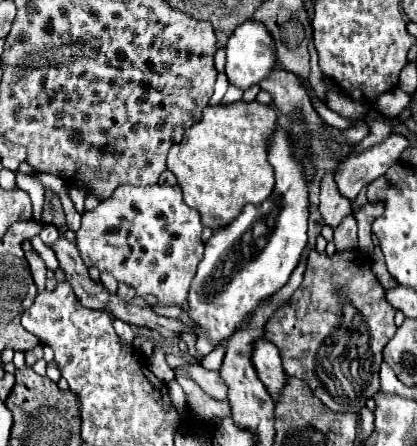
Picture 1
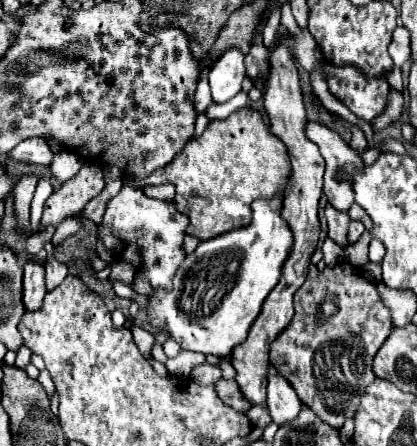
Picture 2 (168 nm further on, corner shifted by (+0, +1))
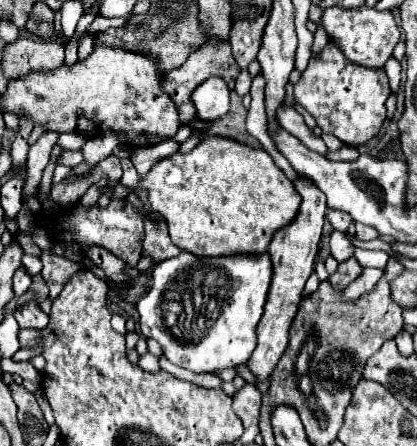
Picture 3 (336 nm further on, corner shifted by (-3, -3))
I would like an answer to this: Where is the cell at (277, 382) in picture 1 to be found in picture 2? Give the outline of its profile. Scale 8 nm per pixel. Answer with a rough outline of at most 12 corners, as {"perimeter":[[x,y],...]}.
{"perimeter":[[270,364],[268,410],[282,426],[300,412],[296,390]]}

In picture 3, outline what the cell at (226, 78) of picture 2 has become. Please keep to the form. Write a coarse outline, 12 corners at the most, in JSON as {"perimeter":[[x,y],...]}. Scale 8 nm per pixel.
{"perimeter":[[207,78],[193,90],[191,102],[201,122],[229,112],[229,86]]}

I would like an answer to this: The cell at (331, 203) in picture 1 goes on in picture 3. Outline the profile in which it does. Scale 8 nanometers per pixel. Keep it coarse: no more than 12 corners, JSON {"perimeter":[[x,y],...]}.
{"perimeter":[[331,234],[331,254],[339,264],[355,252],[347,234]]}

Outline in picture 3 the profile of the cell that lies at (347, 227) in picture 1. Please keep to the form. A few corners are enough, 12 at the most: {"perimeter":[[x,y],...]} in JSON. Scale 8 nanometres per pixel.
{"perimeter":[[355,224],[359,240],[375,240],[379,232],[367,224]]}

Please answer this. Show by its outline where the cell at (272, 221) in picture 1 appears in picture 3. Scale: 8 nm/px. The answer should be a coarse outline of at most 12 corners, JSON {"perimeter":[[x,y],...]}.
{"perimeter":[[269,254],[153,270],[139,330],[195,374],[247,364]]}

